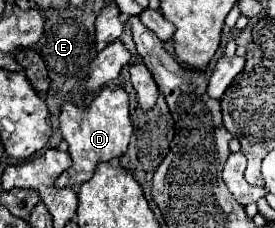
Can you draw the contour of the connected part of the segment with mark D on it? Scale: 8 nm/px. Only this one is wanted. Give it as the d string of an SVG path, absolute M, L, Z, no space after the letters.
M115 84L101 88L95 100L91 100L91 104L81 104L81 106L75 106L71 102L63 104L59 122L61 122L61 134L69 144L69 156L73 164L57 178L55 182L57 188L71 188L91 180L95 166L99 162L109 162L113 158L123 156L123 152L127 152L127 144L133 134L129 118L129 96L123 88Z

